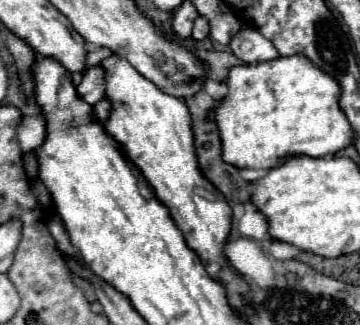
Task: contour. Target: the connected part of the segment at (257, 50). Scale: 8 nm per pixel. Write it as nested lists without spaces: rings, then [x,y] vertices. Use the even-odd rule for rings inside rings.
[[[242,29],[242,33],[230,43],[230,51],[244,63],[272,61],[278,57],[276,47],[256,29]]]

